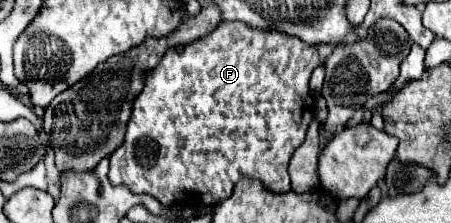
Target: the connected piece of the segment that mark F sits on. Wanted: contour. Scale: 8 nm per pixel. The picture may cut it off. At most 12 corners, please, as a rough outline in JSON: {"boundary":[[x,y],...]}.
{"boundary":[[241,21],[167,49],[111,185],[291,191],[315,45]]}

